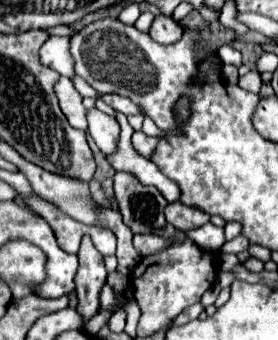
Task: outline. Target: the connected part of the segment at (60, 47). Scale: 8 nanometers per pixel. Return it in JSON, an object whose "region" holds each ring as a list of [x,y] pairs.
{"region":[[[51,36],[39,50],[41,54],[41,64],[59,72],[61,76],[73,78],[75,68],[71,62],[71,52],[69,52],[69,38],[61,36]]]}

